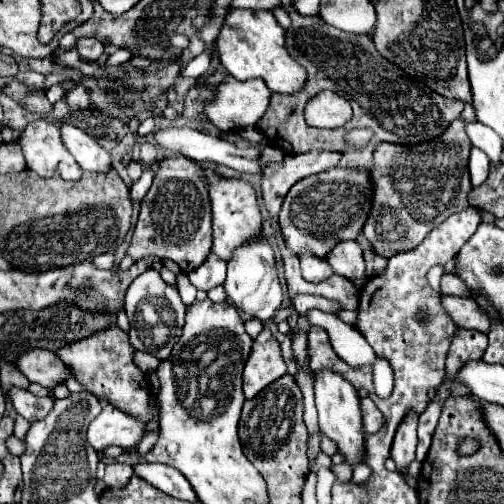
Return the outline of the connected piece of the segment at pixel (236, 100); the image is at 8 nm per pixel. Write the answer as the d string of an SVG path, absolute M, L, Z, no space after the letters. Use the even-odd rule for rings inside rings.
M227 76L217 88L215 100L205 104L205 114L223 132L241 130L259 122L269 106L271 94L267 84L259 78L239 82Z

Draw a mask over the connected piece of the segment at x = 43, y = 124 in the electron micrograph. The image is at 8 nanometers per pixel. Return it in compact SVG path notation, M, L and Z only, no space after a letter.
M35 120L31 124L27 124L27 128L23 130L23 134L19 136L19 144L21 144L21 150L23 150L23 156L25 156L25 162L27 162L27 168L37 172L39 176L43 178L51 178L53 174L59 174L63 180L81 180L83 176L83 170L81 166L75 162L75 158L67 152L63 140L61 140L61 126L65 124L67 120L61 120L61 122L49 122L49 120Z

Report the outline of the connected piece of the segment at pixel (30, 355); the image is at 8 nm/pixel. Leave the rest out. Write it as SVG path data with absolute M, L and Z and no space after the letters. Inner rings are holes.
M31 350L19 356L17 368L29 378L29 382L37 382L49 390L57 384L65 384L73 374L71 368L53 352L49 350Z

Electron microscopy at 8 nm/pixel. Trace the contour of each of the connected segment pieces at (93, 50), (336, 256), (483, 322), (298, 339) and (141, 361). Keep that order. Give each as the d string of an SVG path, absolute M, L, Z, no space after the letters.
M81 38L79 42L77 42L77 50L79 50L79 54L81 54L81 58L87 58L89 62L93 62L93 60L97 60L101 54L103 54L103 44L99 42L99 40L95 40L95 38Z
M357 242L337 244L331 250L331 254L327 256L327 262L335 274L339 274L339 276L343 276L355 284L361 284L367 278L363 252L361 252L361 246Z
M443 296L443 306L447 308L449 316L459 328L477 330L487 334L491 328L491 322L483 310L475 304L471 298L459 298L459 296Z
M299 332L293 336L293 354L295 354L297 366L303 366L305 358L307 358L307 336L305 336L305 332Z
M137 352L135 354L135 364L145 372L145 374L149 374L149 372L155 372L155 368L159 366L159 358L155 358L155 356L151 356L151 354L147 354L147 352Z

